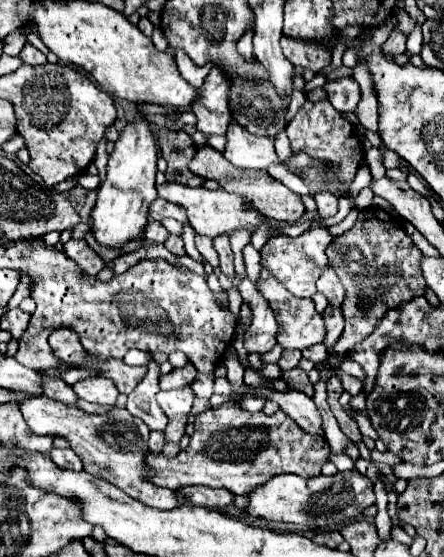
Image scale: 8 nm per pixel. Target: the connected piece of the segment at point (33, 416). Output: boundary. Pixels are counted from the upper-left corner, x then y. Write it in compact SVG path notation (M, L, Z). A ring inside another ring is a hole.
M45 395L21 401L23 417L27 425L39 435L61 435L71 443L71 449L83 461L83 469L93 477L105 479L111 485L119 487L133 499L155 507L155 509L175 509L177 493L171 489L155 487L143 479L143 455L147 453L147 439L151 429L137 417L133 417L125 407L113 407L111 413L103 415L89 415L77 407L69 407L59 401L51 401Z

